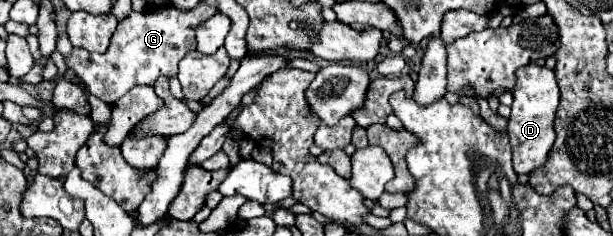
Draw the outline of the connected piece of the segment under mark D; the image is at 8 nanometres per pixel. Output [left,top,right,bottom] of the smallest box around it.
[508,65,558,173]

